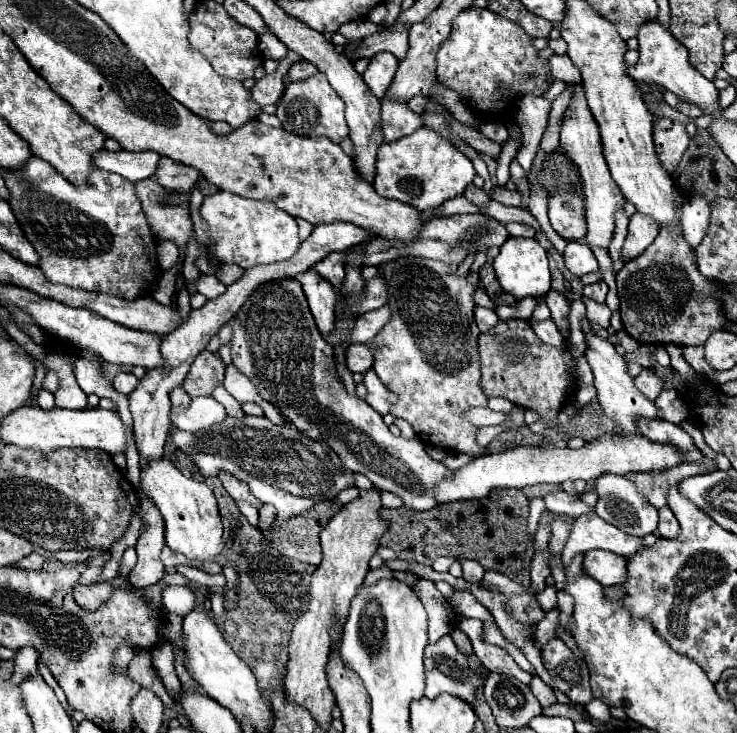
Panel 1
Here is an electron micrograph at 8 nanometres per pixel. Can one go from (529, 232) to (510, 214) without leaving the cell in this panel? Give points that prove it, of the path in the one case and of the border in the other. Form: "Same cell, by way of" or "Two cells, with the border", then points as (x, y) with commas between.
Two cells, with the border (504, 225), (506, 225), (507, 223), (517, 222), (520, 224), (527, 224), (528, 226), (532, 226), (532, 228), (534, 228), (534, 230), (537, 231)

